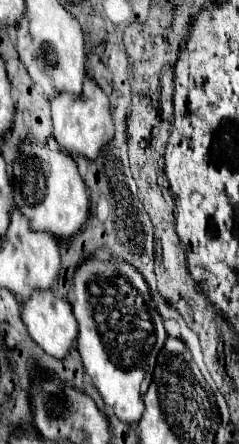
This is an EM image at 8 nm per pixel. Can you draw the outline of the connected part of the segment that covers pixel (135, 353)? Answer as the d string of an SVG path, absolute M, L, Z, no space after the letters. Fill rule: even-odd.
M94 256L78 266L74 274L74 296L72 308L80 326L76 348L86 374L104 398L104 404L112 406L122 422L136 424L144 414L140 384L148 364L156 362L166 342L164 320L156 310L150 288L142 274L128 262L110 262Z

